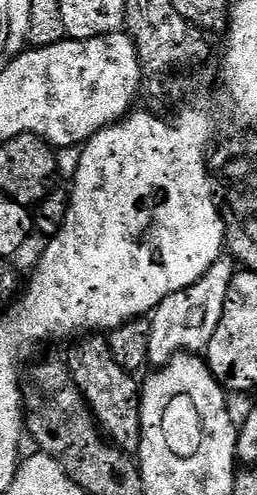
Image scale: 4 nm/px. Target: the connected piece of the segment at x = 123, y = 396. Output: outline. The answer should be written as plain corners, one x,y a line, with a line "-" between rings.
92,333
73,343
76,344
73,345
68,359
66,358
66,366
78,389
84,394
84,400
88,403
101,432
112,446
129,453
139,452
142,437
140,416
142,387
137,376
133,372
122,369
122,365
114,361
114,353
110,353
110,345
103,334

